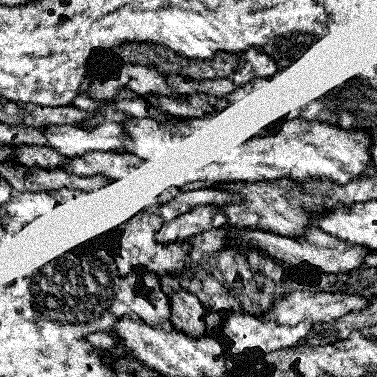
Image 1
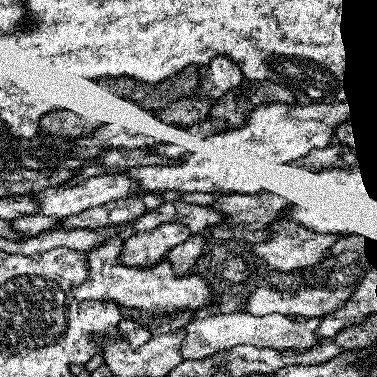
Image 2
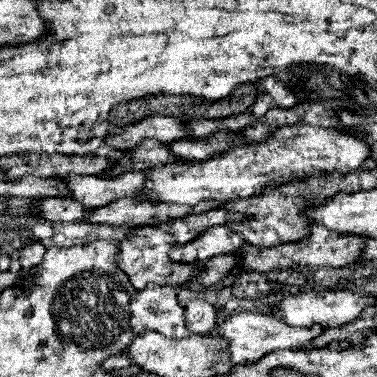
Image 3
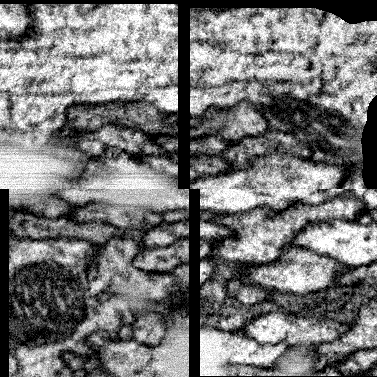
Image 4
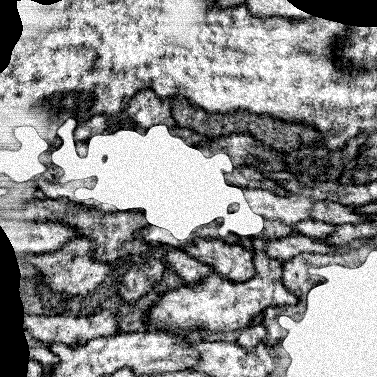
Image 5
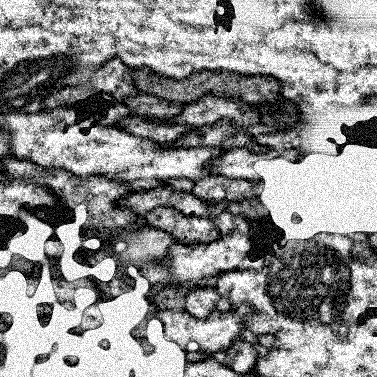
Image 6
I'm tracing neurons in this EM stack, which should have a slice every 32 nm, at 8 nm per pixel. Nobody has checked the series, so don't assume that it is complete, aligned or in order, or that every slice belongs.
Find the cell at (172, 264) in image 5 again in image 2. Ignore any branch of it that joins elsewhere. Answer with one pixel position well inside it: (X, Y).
(184, 259)

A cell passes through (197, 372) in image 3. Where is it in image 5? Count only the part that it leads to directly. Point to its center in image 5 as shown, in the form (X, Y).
(229, 363)

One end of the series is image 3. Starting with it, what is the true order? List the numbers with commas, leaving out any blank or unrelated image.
3, 1, 4, 6, 2, 5

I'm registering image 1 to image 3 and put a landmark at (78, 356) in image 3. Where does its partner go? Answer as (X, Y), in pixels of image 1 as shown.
(53, 326)

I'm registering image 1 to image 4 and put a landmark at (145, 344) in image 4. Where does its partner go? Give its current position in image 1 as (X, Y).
(186, 337)

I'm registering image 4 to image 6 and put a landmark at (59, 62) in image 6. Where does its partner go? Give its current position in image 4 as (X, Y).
(300, 110)

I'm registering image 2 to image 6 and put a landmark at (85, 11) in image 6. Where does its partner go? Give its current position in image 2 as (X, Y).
(245, 6)

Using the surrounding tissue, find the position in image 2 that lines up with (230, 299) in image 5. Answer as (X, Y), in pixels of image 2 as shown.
(153, 290)

